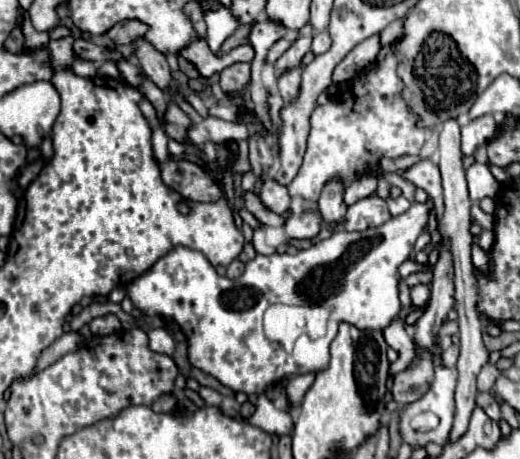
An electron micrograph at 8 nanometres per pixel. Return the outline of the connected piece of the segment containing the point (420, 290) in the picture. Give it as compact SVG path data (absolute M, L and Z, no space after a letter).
M417 284L411 288L411 302L417 308L425 308L431 296L431 284Z

